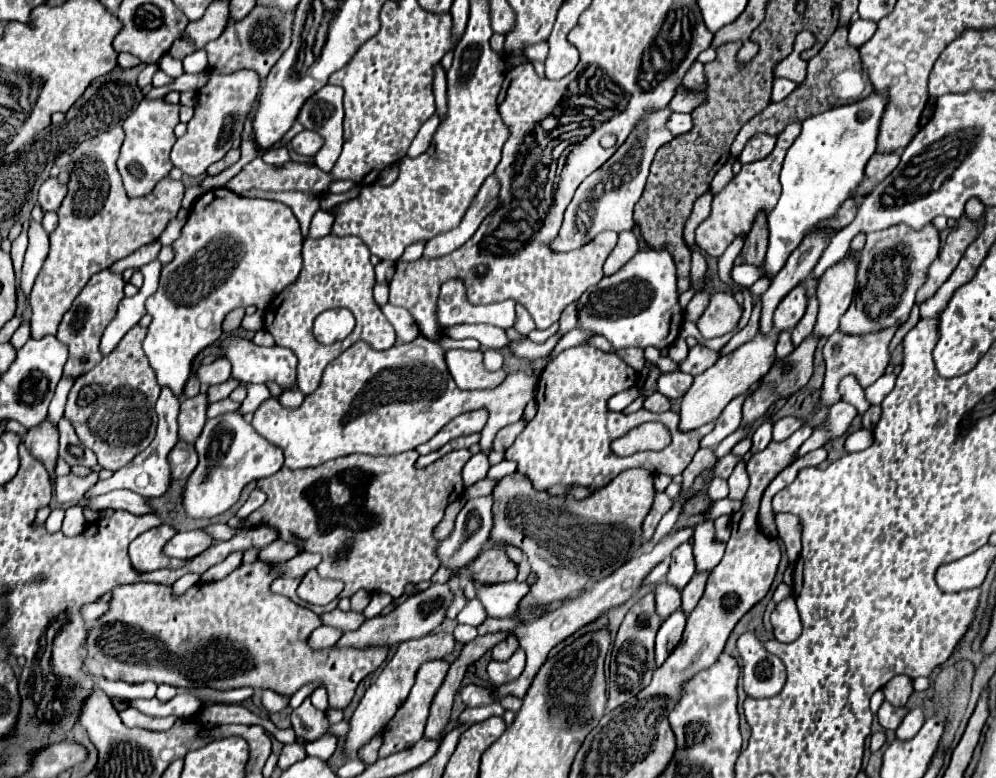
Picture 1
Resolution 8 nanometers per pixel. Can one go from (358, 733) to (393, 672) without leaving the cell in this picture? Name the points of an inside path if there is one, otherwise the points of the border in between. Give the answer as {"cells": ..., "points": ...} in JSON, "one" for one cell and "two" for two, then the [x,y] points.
{"cells":"one","points":[[372,702]]}

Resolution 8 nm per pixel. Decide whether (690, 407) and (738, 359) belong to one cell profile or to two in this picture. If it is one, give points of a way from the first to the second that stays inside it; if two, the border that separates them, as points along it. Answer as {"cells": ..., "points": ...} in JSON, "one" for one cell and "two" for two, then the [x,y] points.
{"cells":"one","points":[[716,387]]}

